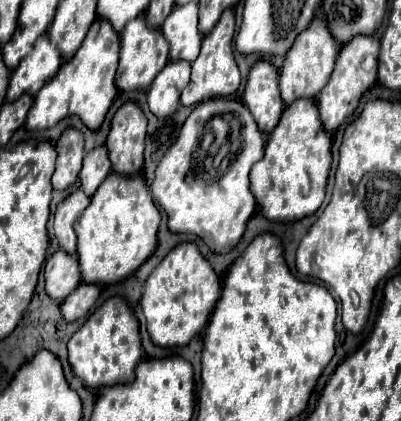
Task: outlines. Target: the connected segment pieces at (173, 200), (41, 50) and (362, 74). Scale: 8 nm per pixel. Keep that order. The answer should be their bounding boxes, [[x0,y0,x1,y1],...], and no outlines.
[[150,97,264,253],[8,35,62,101],[318,35,378,133]]

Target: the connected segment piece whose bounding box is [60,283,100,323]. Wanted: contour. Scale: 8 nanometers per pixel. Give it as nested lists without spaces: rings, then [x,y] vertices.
[[[78,285],[78,289],[72,293],[72,297],[68,297],[62,305],[60,305],[60,311],[62,311],[62,317],[72,323],[80,317],[84,317],[88,313],[88,309],[96,303],[100,295],[100,289],[96,285]]]

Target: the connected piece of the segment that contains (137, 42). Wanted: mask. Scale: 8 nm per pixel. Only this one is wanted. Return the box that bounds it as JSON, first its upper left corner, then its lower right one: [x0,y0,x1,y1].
[116,13,168,91]

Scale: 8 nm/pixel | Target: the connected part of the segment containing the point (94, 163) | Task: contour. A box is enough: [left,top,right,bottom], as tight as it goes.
[80,147,112,197]

